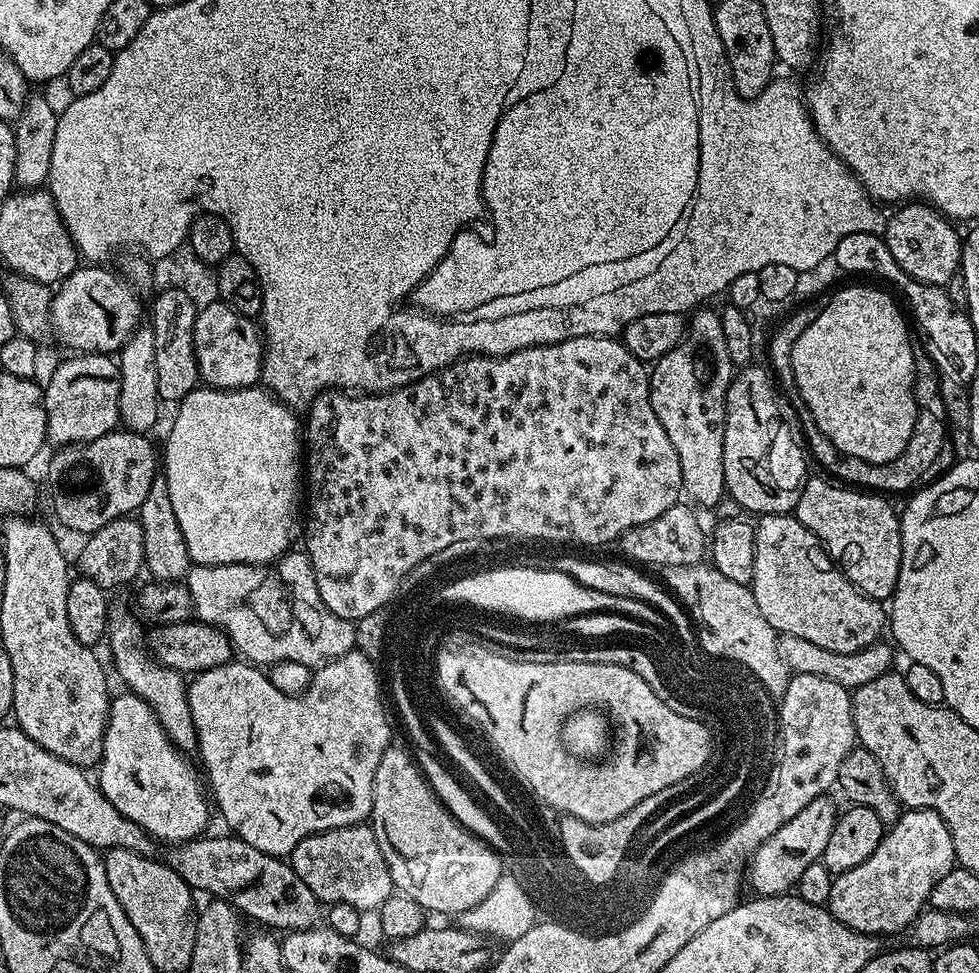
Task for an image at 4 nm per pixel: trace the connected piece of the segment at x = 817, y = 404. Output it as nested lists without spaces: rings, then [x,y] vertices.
[[[852,284],[835,292],[831,293],[832,301],[821,307],[814,322],[802,330],[802,338],[794,342],[792,373],[798,399],[806,402],[810,414],[814,414],[814,422],[818,422],[818,430],[834,442],[839,452],[850,458],[862,458],[862,462],[885,464],[906,450],[906,442],[910,442],[910,434],[914,434],[918,415],[909,321],[906,316],[904,321],[899,306],[880,288]]]

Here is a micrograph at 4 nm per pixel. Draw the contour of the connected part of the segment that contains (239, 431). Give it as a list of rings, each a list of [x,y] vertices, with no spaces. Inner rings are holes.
[[[198,386],[184,400],[179,401],[176,417],[172,420],[172,429],[168,432],[168,441],[162,448],[162,474],[170,490],[170,503],[174,506],[174,518],[182,526],[182,538],[186,538],[186,550],[193,565],[209,564],[263,564],[271,565],[297,543],[302,532],[302,493],[306,488],[306,464],[302,459],[302,424],[296,421],[297,413],[288,405],[277,400],[263,387],[255,388],[210,388]]]

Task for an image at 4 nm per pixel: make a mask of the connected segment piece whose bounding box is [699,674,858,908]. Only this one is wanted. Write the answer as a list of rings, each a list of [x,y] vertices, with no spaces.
[[[795,674],[789,679],[786,694],[778,700],[778,719],[783,735],[783,760],[767,773],[764,781],[768,781],[760,797],[749,806],[744,821],[734,825],[721,844],[702,850],[699,858],[700,862],[722,866],[722,880],[718,882],[724,882],[724,888],[732,890],[731,908],[741,903],[736,880],[746,871],[758,846],[766,842],[770,834],[778,834],[778,830],[782,830],[798,810],[806,810],[814,798],[831,793],[831,788],[837,787],[838,766],[842,766],[842,758],[858,744],[849,689],[838,686],[838,682],[830,682],[830,678],[818,678],[818,674]]]

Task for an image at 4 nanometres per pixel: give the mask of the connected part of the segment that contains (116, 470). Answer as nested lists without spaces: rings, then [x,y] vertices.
[[[113,430],[89,444],[69,444],[61,447],[48,464],[48,496],[52,499],[52,512],[64,528],[72,532],[91,534],[110,522],[139,513],[154,478],[158,475],[158,452],[152,449],[149,437],[142,432]]]

